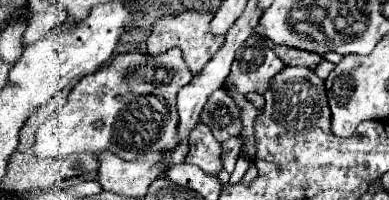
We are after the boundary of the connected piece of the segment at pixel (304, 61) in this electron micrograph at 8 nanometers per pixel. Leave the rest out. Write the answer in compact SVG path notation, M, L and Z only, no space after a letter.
M280 48L280 60L284 60L286 66L310 66L310 68L322 62L320 56L312 52L300 52L300 48Z

